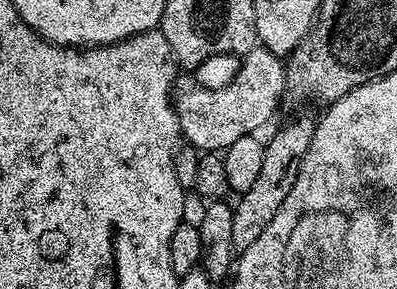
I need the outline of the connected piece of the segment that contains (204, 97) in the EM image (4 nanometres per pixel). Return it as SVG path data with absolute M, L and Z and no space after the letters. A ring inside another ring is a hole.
M259 46L246 53L239 61L240 69L229 84L221 88L192 88L191 75L178 74L173 84L173 93L180 96L177 116L181 137L201 153L214 152L229 148L238 138L259 133L260 127L271 118L280 104L280 96L285 95L285 61L270 50Z

